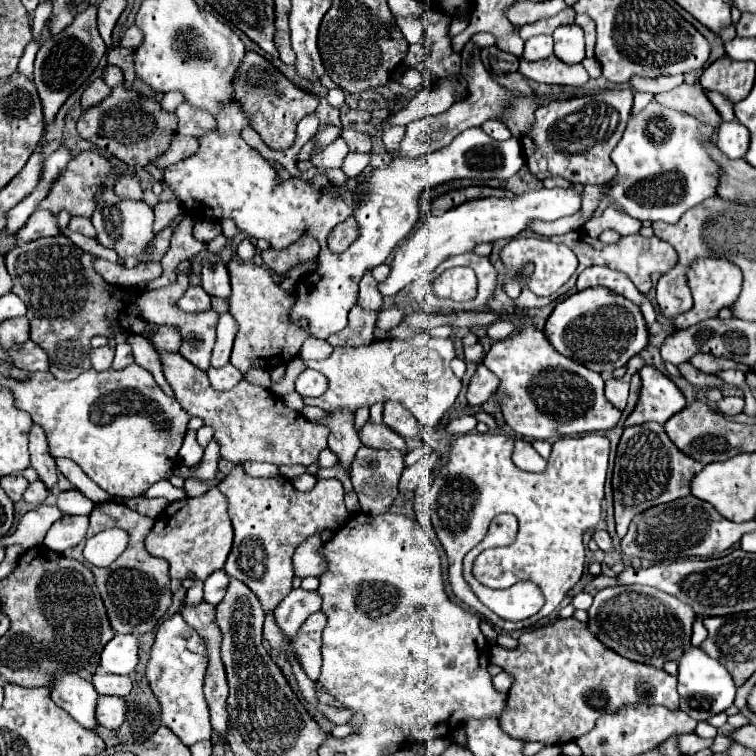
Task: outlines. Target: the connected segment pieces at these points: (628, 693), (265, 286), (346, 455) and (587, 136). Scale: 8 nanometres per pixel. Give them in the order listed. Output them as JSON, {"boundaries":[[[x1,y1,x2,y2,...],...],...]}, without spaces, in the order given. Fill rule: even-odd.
{"boundaries":[[[574,617,558,619,552,625,538,627,536,631,528,631,518,639,518,647,514,651,494,645,490,649,490,661,506,669,514,675,512,699,508,699,508,715,500,719,500,727,510,735,518,735,524,739,540,739,546,745,562,745,586,735,594,729,596,721,602,715,612,715,620,711,624,705,648,703,648,705,664,705,668,709,678,709,678,693,676,693,676,677,668,675,662,669,654,669,642,663,632,663,608,651,592,633,586,623,576,621]],[[232,259,226,267,230,271,232,281,230,315,238,321,240,327,234,339,230,363,240,373,246,373,252,367,272,371,278,365,286,365,298,355,304,339,308,337,304,335,304,331,300,331,300,327,304,327,304,319,300,319,300,323,288,323,288,307,292,307,292,293,276,285,268,269,250,261,244,263,240,259]],[[328,413,328,417,320,419,320,423,330,427,328,447,332,449,332,453,336,453,338,463,342,465,342,469,350,471,354,455,362,447,360,437,358,437,358,433,354,429,354,419,348,419,348,415]],[[610,91,592,95,592,99,568,99,568,103,550,103,534,113,534,123,520,137,526,165,538,179,562,175,572,185,604,185,616,173,610,153,622,139,632,109,632,91]]]}

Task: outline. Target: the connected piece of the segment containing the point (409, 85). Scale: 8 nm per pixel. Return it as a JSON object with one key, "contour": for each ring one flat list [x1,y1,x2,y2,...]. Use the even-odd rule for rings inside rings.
{"contour":[[408,69,402,77,400,77,400,83,406,87,406,89,418,89,426,83,424,75,418,71,418,69]]}

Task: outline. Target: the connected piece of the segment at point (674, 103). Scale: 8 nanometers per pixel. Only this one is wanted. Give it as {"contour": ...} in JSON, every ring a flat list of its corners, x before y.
{"contour":[[682,83,674,91,656,95,656,101,660,105,666,105,666,107,676,109,680,113,686,113,686,115,690,115,690,117,698,119,700,123,710,125,714,129,718,129,722,125,722,117,716,111,716,107,710,103,706,93,688,85,688,83]]}

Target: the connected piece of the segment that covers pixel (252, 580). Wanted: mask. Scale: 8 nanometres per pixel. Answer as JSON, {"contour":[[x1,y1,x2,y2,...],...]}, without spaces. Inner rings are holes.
{"contour":[[236,467,218,489,228,497,228,515,234,525,234,545,224,571,244,581,260,599,262,609,274,613,280,601,292,591,292,555,298,545,320,531,338,531,350,517,344,507,342,483,338,479,320,479,312,491,302,493,282,475,254,479,242,467]]}

